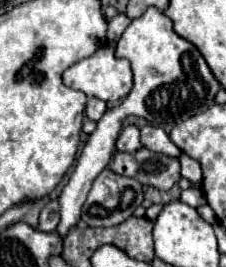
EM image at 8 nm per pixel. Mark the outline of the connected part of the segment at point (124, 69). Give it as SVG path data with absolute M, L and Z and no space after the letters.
M103 45L91 57L71 65L63 73L63 83L83 91L87 97L119 101L133 87L131 63L115 57L113 45Z

